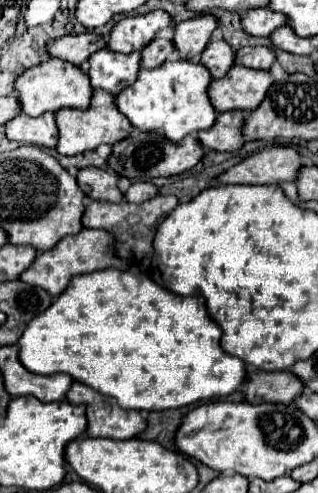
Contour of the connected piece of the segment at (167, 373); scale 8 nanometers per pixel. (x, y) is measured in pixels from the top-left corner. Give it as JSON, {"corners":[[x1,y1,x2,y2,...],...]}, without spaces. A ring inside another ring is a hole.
{"corners":[[110,267,74,277,66,291,52,301,50,309,32,317,16,345,18,359,30,373,66,373,74,381,80,381,102,395,114,397,122,409,164,411,202,399,224,397,242,385,246,377,244,361,222,351,221,336,222,330,208,315,202,297,178,297,154,283,138,267,128,271]]}

